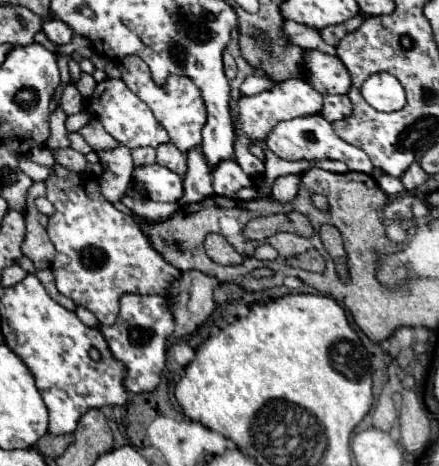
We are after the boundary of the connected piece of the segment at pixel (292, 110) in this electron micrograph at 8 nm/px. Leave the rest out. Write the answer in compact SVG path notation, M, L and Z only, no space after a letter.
M287 80L281 84L275 84L271 90L261 92L259 96L251 96L251 98L239 98L239 118L235 122L235 136L237 136L237 144L235 144L235 162L243 168L243 172L247 176L251 176L253 180L263 178L265 174L265 164L263 160L259 160L257 156L253 156L249 152L251 144L259 144L265 142L267 134L283 120L295 118L295 116L309 116L309 114L319 114L323 108L323 96L311 88L305 80Z

